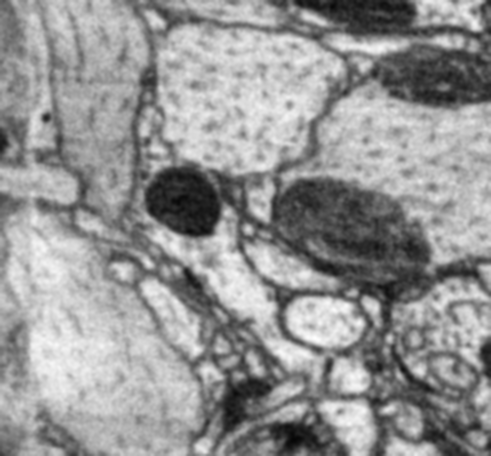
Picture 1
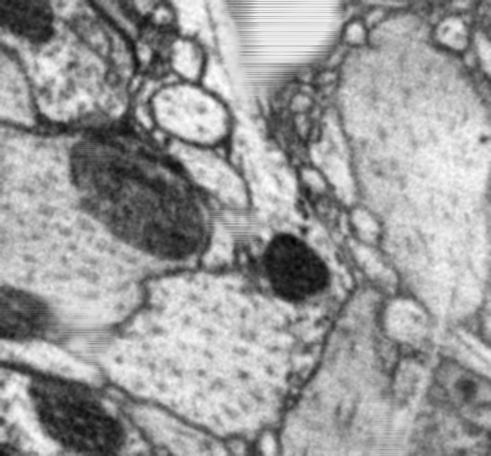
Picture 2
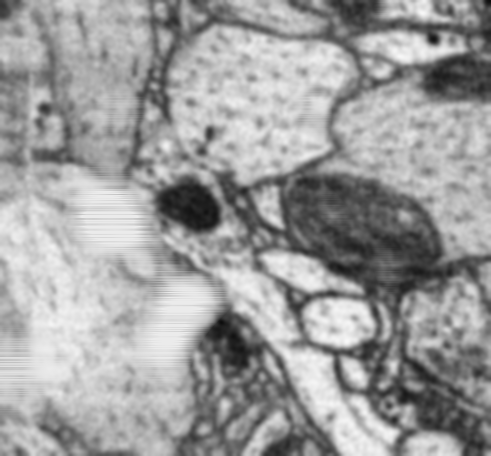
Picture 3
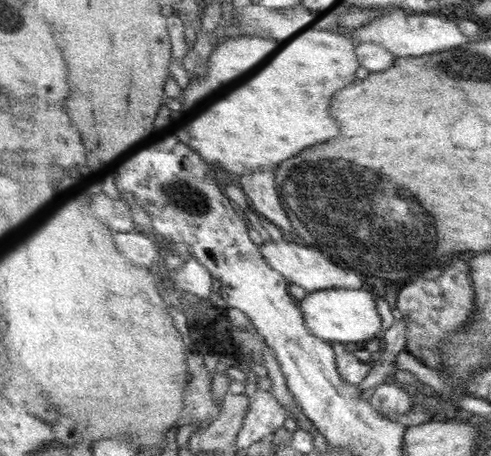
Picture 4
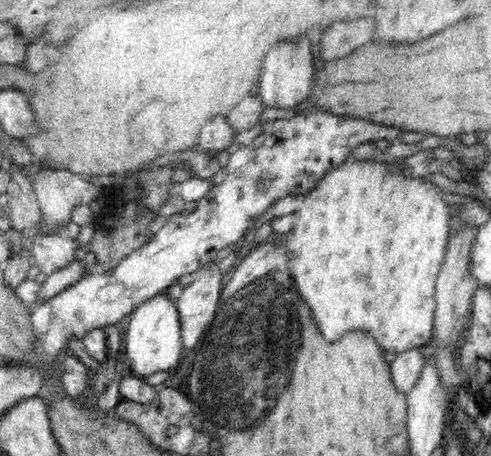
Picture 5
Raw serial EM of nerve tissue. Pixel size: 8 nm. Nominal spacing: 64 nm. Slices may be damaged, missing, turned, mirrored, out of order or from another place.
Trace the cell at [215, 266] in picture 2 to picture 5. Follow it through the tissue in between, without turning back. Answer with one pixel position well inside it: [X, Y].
[272, 257]

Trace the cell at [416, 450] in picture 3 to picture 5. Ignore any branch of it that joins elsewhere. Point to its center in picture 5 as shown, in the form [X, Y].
[24, 433]

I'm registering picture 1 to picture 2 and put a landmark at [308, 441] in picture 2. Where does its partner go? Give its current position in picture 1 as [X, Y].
[124, 42]

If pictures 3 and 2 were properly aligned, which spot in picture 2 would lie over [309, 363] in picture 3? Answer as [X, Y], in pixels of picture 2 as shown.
[224, 80]

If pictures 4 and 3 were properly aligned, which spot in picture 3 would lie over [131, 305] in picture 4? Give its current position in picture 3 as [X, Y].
[142, 319]

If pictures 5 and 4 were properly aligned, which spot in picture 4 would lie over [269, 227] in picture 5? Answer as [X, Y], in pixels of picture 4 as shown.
[235, 192]

